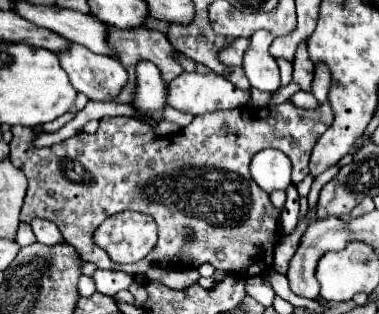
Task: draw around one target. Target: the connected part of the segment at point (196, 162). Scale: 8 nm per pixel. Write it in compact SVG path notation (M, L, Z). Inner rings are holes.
M284 101L284 103L280 103L280 105L262 107L262 109L238 107L238 109L230 109L230 111L204 113L204 115L194 117L194 121L192 121L186 129L180 129L180 133L174 133L174 135L170 135L170 137L160 137L160 139L154 137L152 127L146 125L144 121L130 119L130 117L104 117L104 119L100 121L100 129L98 129L94 135L78 133L78 135L74 135L74 137L70 137L70 139L58 143L58 145L50 145L50 147L40 147L40 149L38 149L38 147L34 145L38 133L36 133L32 127L12 127L10 161L14 163L14 167L22 169L24 175L28 177L28 191L26 191L26 197L24 197L24 205L22 205L22 211L20 211L20 219L26 221L26 223L30 223L32 217L42 217L42 219L54 221L54 223L58 225L60 233L64 235L64 239L66 239L70 245L74 245L74 247L78 249L80 257L82 257L84 261L96 263L100 269L120 269L120 271L126 271L126 273L132 273L132 275L134 275L134 273L146 273L146 271L148 271L150 267L154 267L154 265L160 265L160 267L192 267L192 269L196 269L196 267L200 267L202 263L210 263L210 265L214 265L216 269L242 273L244 277L248 277L248 275L260 275L260 273L264 273L264 271L272 265L274 247L276 247L276 243L278 243L278 217L280 217L280 213L278 213L276 207L272 207L272 203L270 203L270 199L268 199L268 193L262 191L262 189L252 181L248 165L250 165L252 157L254 157L258 151L268 149L268 147L284 151L290 159L296 161L296 165L308 165L308 159L310 159L310 153L312 153L314 143L318 141L318 137L320 137L330 125L332 125L332 109L330 109L328 103L322 103L318 109L300 109L300 107L296 107L292 101ZM124 209L140 211L140 213L152 215L154 221L156 221L156 225L158 225L158 243L154 245L154 249L152 249L142 261L138 261L138 263L134 263L134 265L124 265L124 267L122 267L122 265L114 263L114 261L108 257L108 253L106 253L104 249L100 249L100 247L96 247L96 245L92 243L92 231L98 227L98 221L104 221L108 215L114 215L114 213L124 211ZM182 227L194 227L194 231L196 231L196 243L194 243L194 245L190 245L190 247L182 245L182 237L180 237L180 229L182 229ZM218 247L222 247L224 253L226 253L226 257L224 257L222 261L218 261L216 255L214 255L214 251L216 251Z

